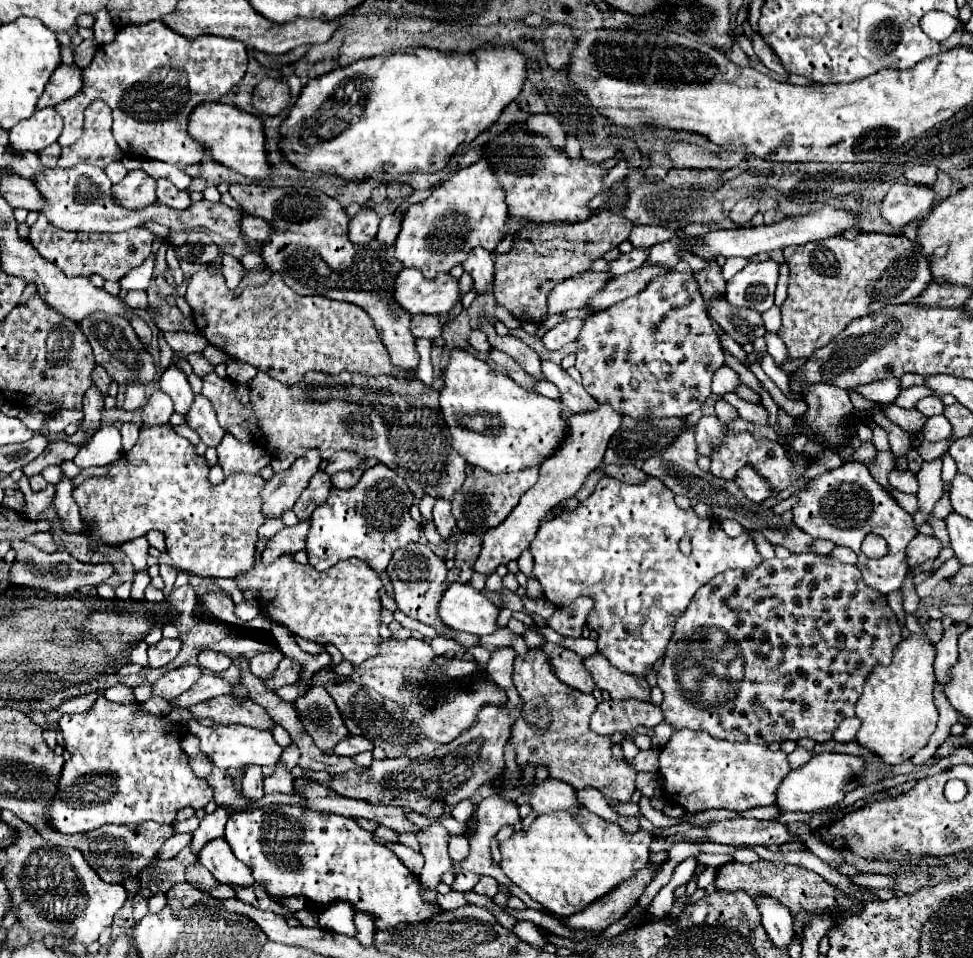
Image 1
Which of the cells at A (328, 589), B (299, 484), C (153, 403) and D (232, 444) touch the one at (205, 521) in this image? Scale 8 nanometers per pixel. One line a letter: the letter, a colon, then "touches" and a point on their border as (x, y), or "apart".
A: touches (248, 571)
B: touches (260, 500)
C: touches (154, 426)
D: touches (242, 472)

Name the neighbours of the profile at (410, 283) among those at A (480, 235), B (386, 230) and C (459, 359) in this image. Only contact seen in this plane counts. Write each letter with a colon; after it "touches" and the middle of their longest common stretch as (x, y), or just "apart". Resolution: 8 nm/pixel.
A: touches (423, 274)
B: apart
C: apart

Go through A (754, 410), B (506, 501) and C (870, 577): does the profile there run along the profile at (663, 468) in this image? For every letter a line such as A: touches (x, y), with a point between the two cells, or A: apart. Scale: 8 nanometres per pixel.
A: apart
B: apart
C: touches (803, 530)

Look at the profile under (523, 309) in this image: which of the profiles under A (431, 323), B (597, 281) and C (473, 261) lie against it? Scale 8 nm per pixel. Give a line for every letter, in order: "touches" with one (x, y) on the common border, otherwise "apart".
A: apart
B: touches (561, 282)
C: touches (494, 269)

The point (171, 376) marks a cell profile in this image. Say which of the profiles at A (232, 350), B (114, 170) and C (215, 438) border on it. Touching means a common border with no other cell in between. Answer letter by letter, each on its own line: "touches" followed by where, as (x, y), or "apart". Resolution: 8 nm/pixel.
A: apart
B: apart
C: touches (191, 405)

